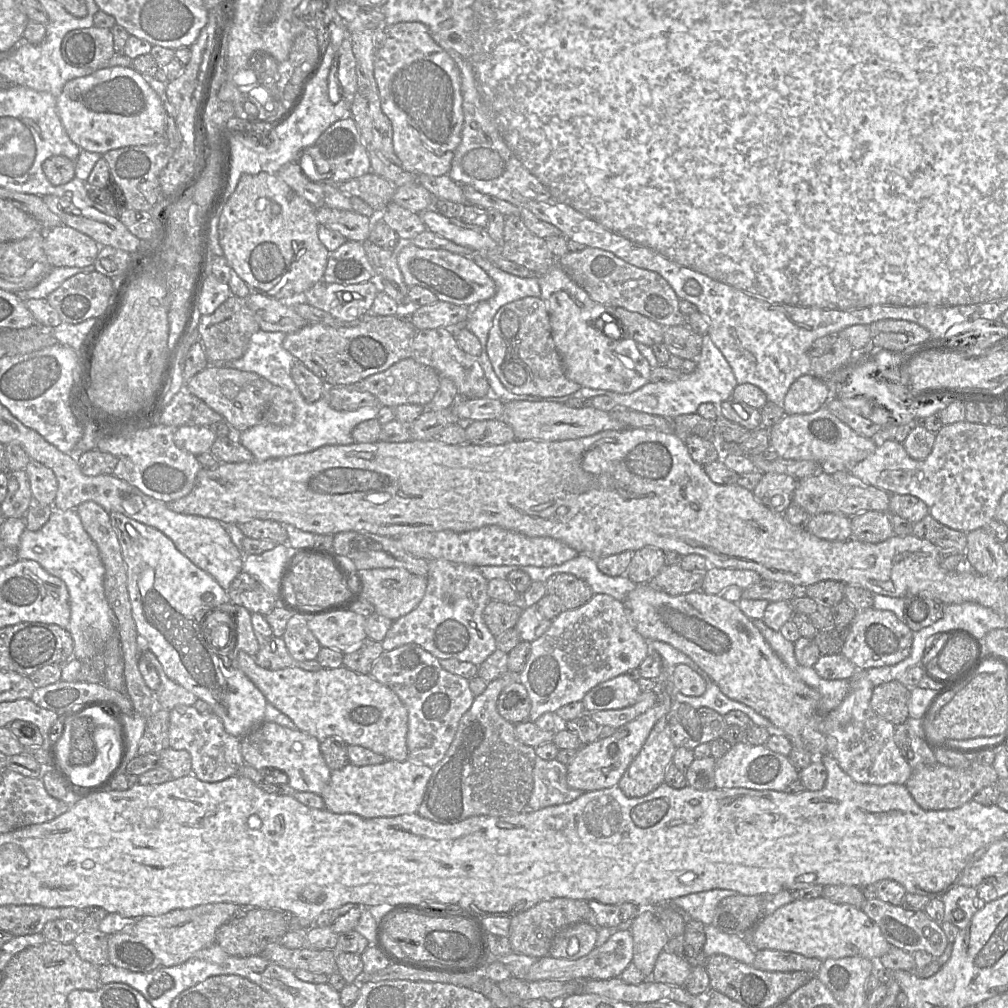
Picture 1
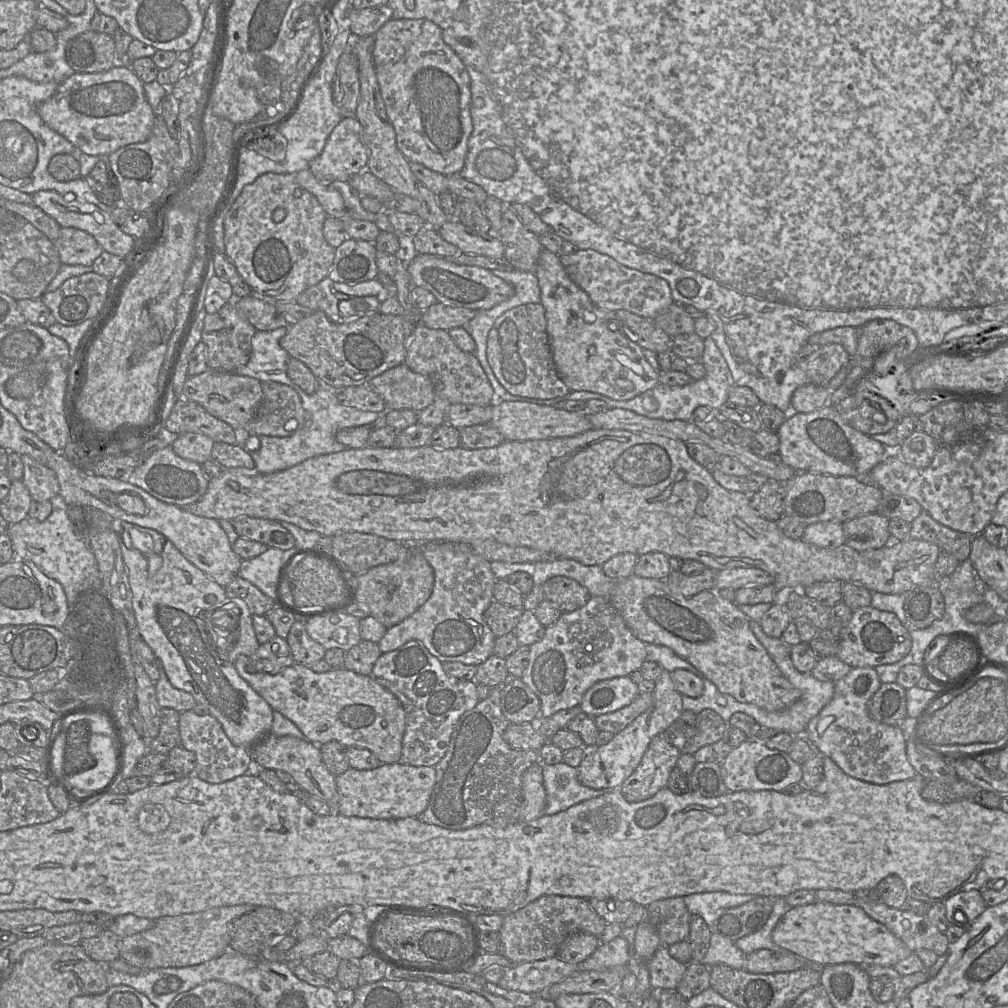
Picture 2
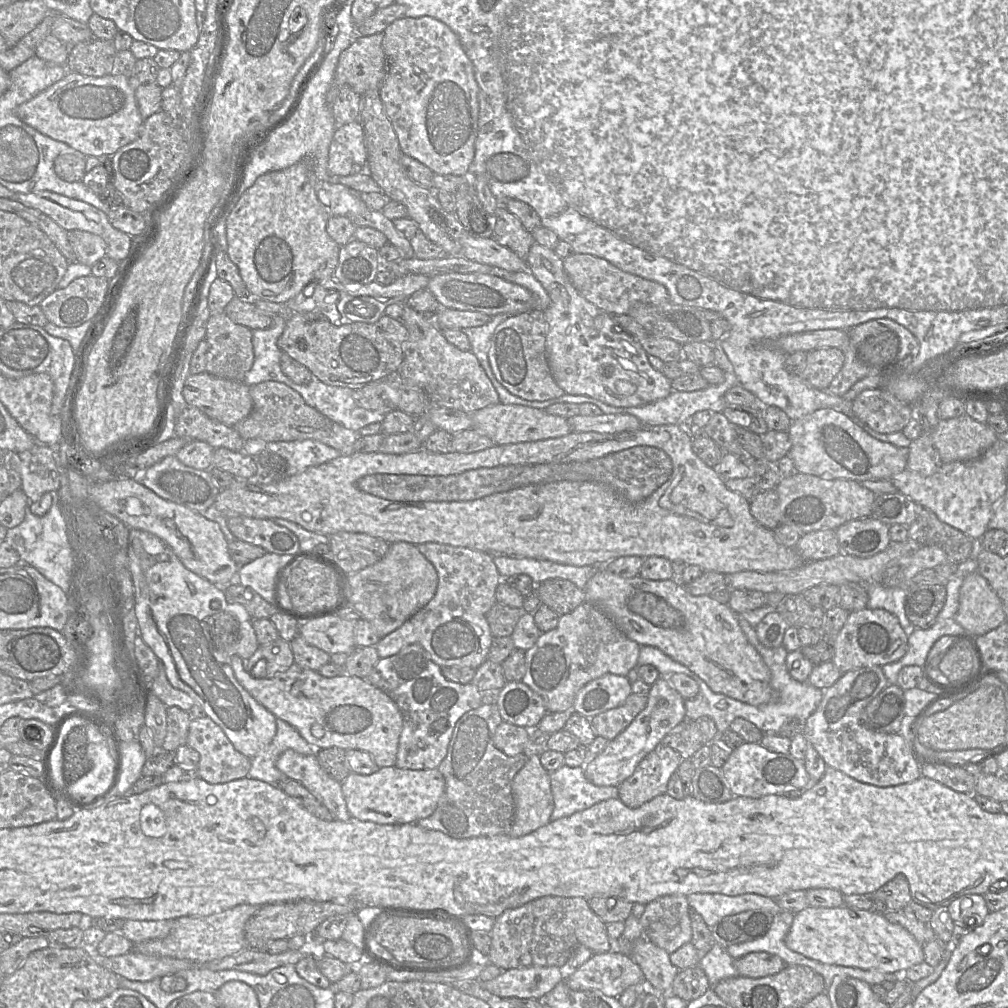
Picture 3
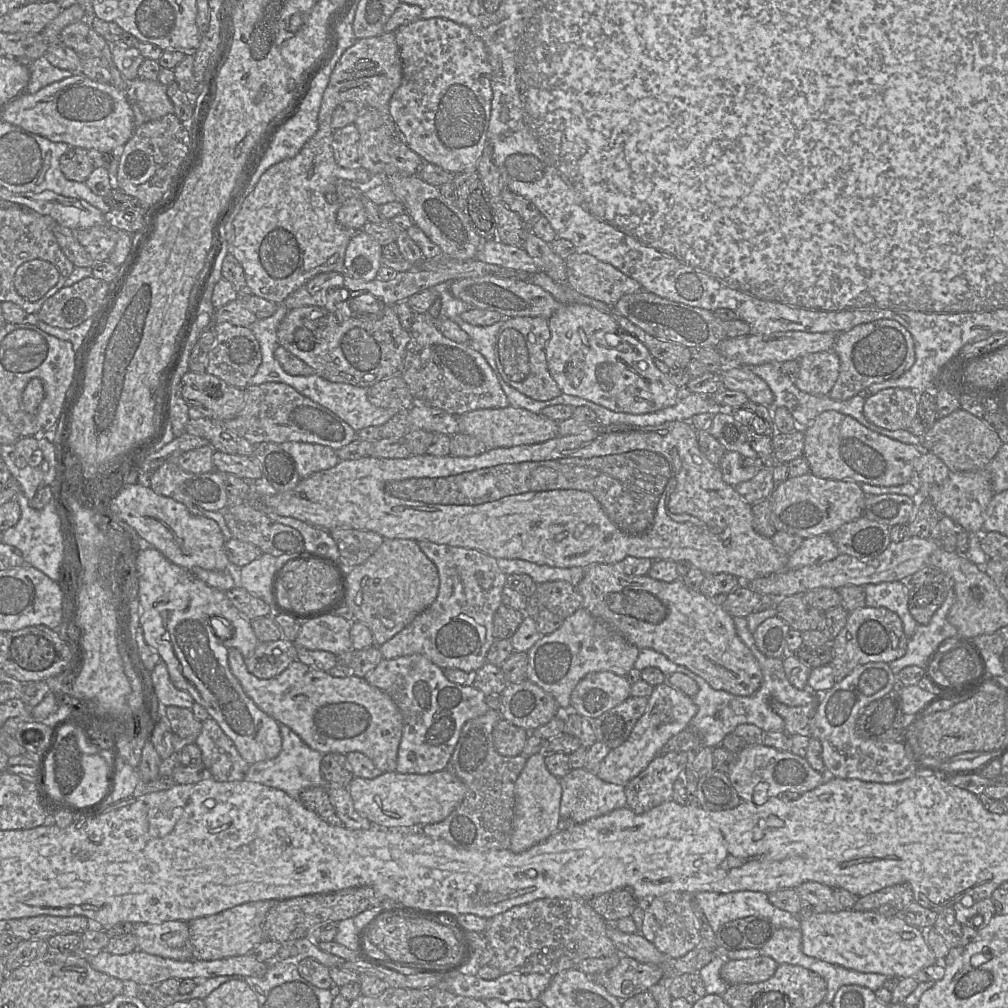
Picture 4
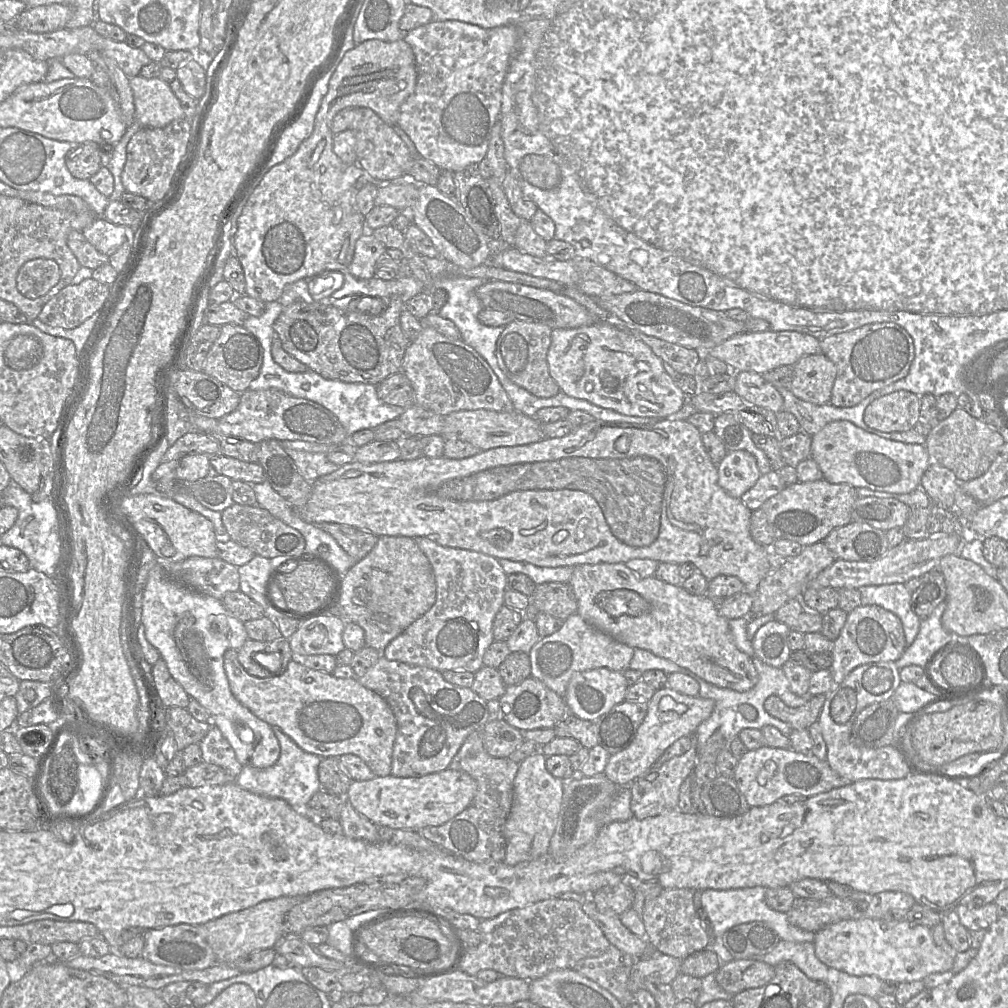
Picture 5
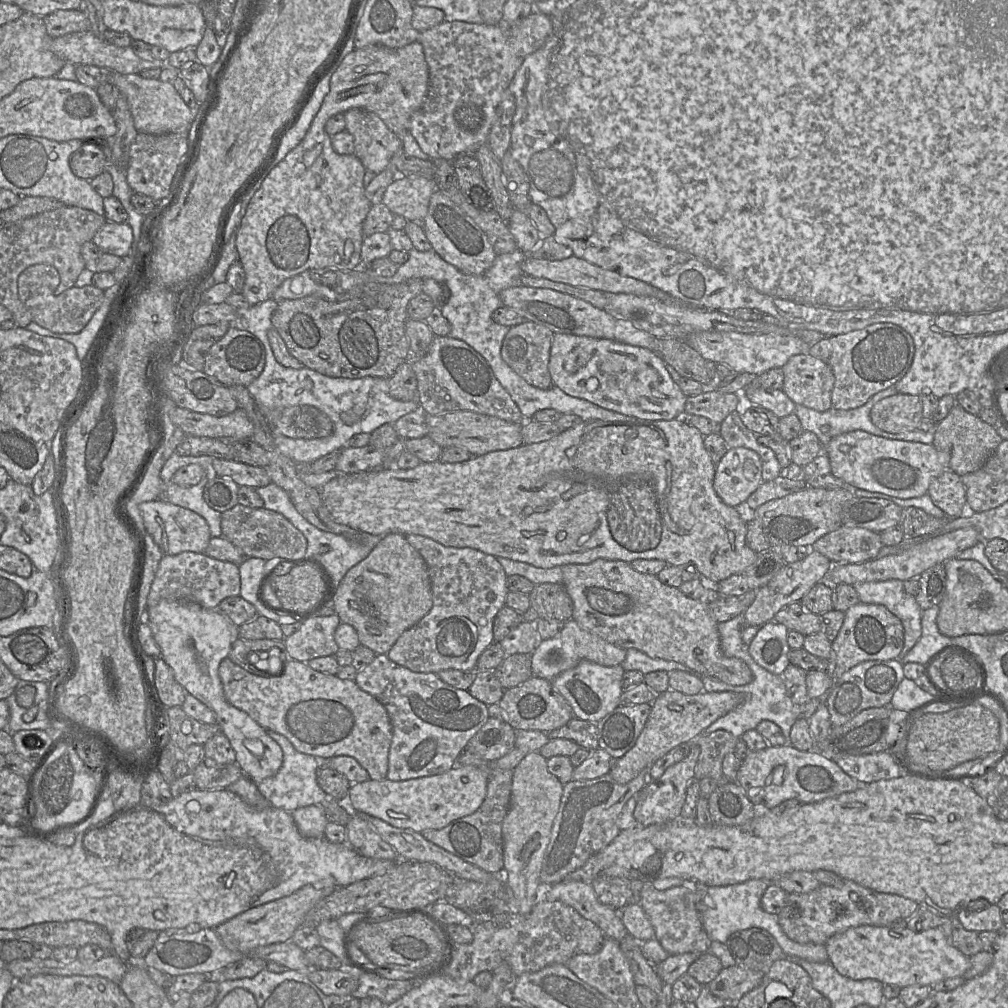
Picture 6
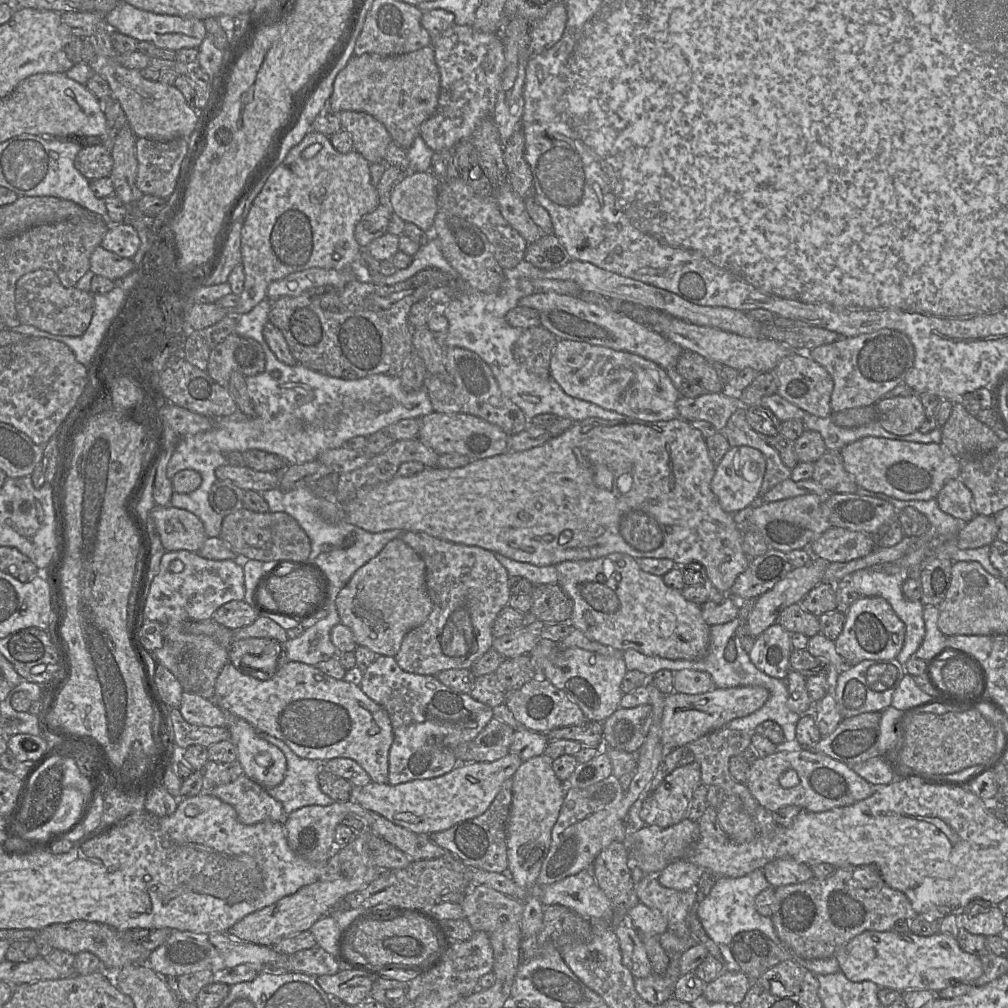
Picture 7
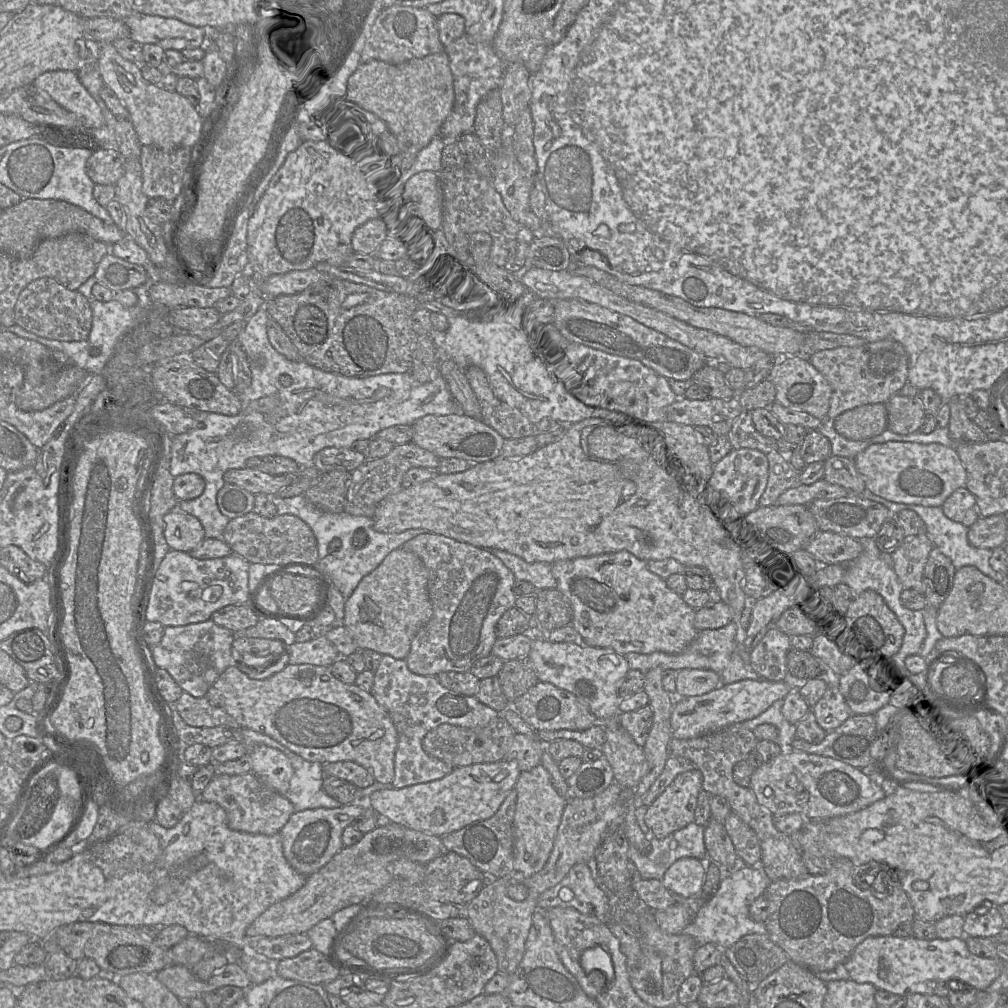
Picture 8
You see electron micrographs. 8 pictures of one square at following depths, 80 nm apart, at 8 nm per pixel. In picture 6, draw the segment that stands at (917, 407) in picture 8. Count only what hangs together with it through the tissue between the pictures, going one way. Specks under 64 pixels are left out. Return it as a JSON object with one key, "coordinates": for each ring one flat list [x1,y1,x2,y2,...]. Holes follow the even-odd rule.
{"coordinates":[[897,393,883,398,872,407,870,417,875,426,889,433,915,430,923,418,921,397]]}

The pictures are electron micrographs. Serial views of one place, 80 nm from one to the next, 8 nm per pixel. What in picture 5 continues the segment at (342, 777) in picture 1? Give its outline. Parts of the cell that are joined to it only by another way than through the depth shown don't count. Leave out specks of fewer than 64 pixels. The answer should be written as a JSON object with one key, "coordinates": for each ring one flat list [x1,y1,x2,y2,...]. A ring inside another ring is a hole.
{"coordinates":[[447,768,421,777,388,775,352,781,346,798,357,812,378,827,421,830,428,826,440,826,461,813,472,802,476,790,476,781,468,773]]}

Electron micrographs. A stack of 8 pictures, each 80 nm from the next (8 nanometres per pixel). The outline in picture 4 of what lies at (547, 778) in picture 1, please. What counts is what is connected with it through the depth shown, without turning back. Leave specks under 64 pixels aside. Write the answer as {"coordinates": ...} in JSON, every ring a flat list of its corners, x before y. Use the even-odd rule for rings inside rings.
{"coordinates":[[584,767,571,768,565,776,559,778,559,781,562,787,560,800,561,820,582,823,591,818,609,813,614,809,627,806,623,785,605,782]]}

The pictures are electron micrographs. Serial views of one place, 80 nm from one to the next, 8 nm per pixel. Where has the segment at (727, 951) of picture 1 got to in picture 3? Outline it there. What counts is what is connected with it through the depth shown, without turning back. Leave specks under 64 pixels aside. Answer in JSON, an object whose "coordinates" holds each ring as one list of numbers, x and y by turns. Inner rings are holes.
{"coordinates":[[716,942,698,965,705,972,711,989,721,980,737,976,735,959,728,954,727,948]]}

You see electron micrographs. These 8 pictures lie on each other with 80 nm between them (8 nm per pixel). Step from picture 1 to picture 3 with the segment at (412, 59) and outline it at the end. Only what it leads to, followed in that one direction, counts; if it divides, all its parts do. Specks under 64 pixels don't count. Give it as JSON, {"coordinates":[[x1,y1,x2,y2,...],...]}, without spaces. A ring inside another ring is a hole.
{"coordinates":[[403,17,383,32,386,75,379,87,400,149,435,174,467,176,478,134,479,87,474,67,457,35,429,17]]}

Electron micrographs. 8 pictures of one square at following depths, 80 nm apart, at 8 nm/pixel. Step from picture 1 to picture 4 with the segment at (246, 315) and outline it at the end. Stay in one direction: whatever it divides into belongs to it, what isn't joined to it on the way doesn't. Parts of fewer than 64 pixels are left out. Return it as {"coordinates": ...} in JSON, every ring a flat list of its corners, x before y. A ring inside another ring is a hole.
{"coordinates":[[229,322,214,323,213,330,216,339,208,353,206,372,235,387,246,388,262,361,259,342,250,328]]}

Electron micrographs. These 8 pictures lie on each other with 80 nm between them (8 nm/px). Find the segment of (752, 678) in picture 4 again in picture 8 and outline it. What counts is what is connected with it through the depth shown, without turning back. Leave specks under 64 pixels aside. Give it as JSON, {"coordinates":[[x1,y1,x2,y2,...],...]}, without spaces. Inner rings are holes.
{"coordinates":[[628,551,557,561,551,567,556,588,572,607,571,625,580,634,580,642,585,645,611,648,622,655,630,652,678,654,692,643,699,632,694,626,696,610,685,603,682,596,669,589,665,579,652,573,647,562]]}

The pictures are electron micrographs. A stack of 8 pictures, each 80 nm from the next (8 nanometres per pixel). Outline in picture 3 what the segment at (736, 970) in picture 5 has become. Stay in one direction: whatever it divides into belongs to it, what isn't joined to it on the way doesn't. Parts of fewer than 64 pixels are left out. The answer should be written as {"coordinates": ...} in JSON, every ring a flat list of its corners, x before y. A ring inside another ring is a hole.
{"coordinates":[[753,952,735,960,737,975,748,978,762,978,779,973,786,967,777,955,768,952]]}

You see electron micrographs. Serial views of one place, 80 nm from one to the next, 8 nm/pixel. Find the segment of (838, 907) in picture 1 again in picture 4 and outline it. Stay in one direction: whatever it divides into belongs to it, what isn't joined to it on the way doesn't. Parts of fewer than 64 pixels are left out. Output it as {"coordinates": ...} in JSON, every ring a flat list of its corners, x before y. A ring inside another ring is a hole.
{"coordinates":[[853,909,808,911,800,916,800,931,805,955,862,973,902,979,913,977,919,970,937,963,923,931,909,925,902,917]]}

